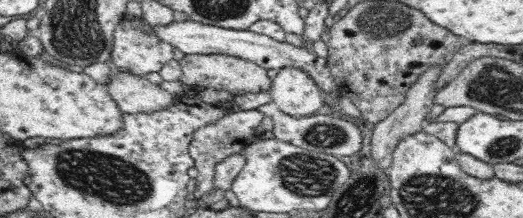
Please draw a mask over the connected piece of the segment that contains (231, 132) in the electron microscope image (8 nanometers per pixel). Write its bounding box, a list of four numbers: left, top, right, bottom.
[189,109,265,195]

